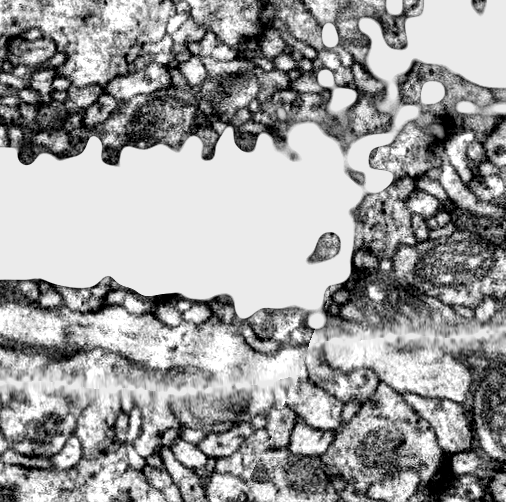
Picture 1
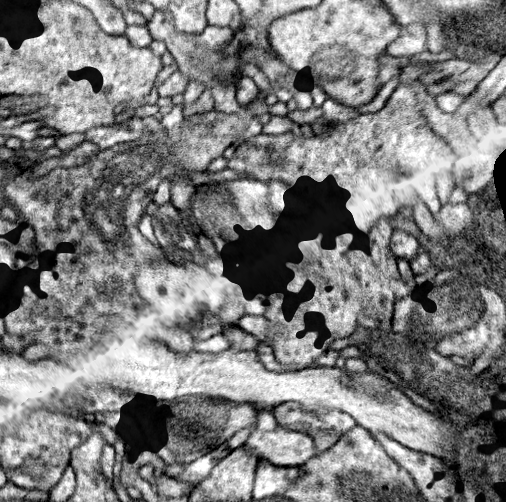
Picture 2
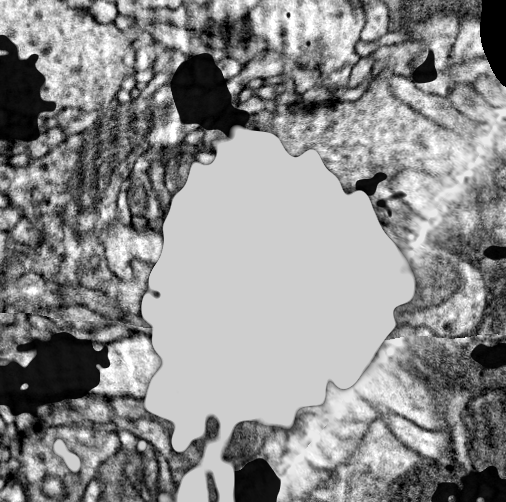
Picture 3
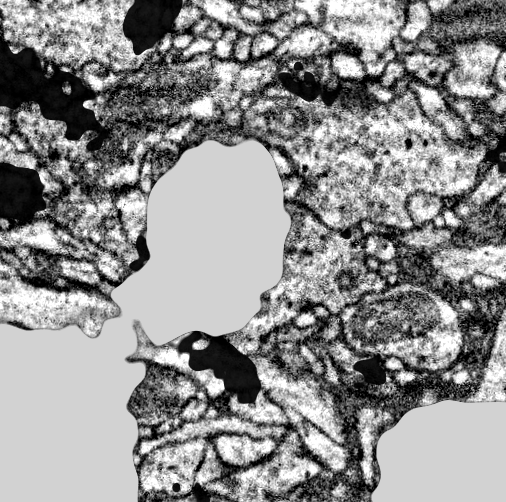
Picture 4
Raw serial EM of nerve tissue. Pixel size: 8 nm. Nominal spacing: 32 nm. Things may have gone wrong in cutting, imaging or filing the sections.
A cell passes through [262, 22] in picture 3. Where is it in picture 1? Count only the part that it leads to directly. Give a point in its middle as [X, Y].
[357, 4]

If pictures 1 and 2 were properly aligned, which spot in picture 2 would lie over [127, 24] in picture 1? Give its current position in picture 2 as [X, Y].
[119, 79]

